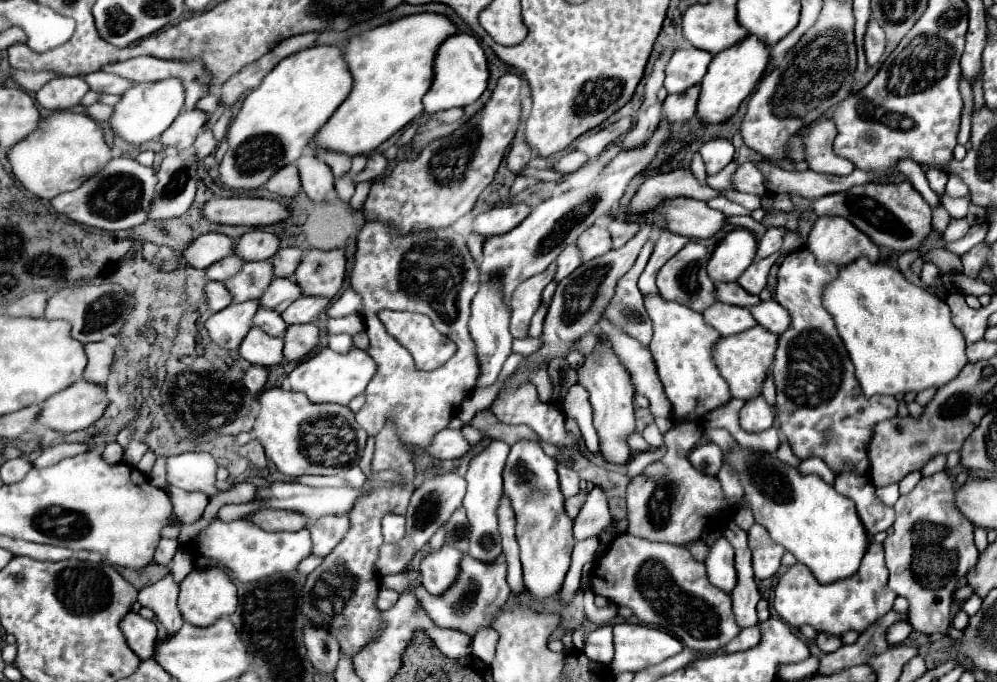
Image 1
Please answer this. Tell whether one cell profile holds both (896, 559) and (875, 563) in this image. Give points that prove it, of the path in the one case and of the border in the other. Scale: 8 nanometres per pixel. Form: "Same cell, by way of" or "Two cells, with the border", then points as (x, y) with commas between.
Two cells, with the border (883, 544), (886, 566), (889, 572), (888, 586), (889, 589), (893, 591), (893, 593), (896, 596)

